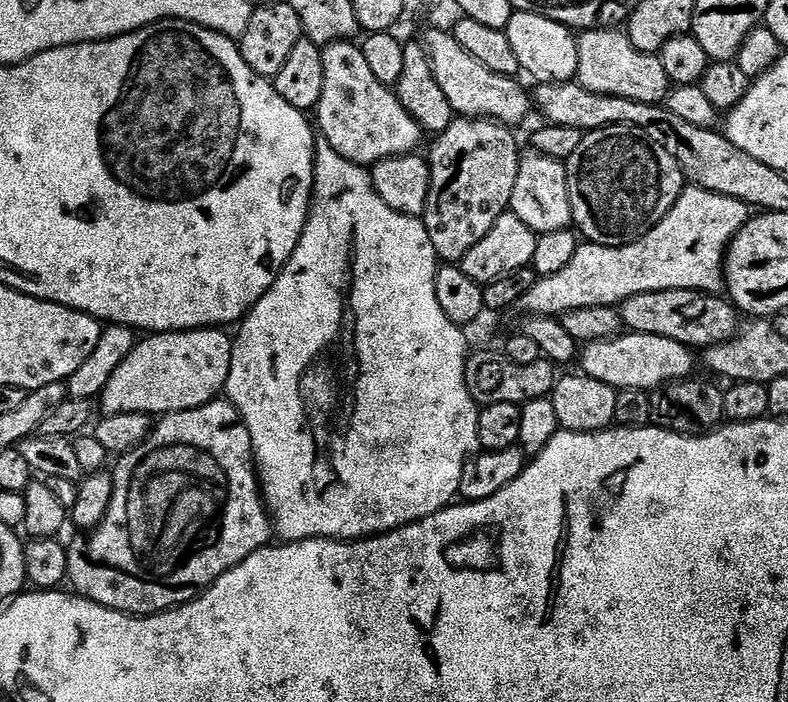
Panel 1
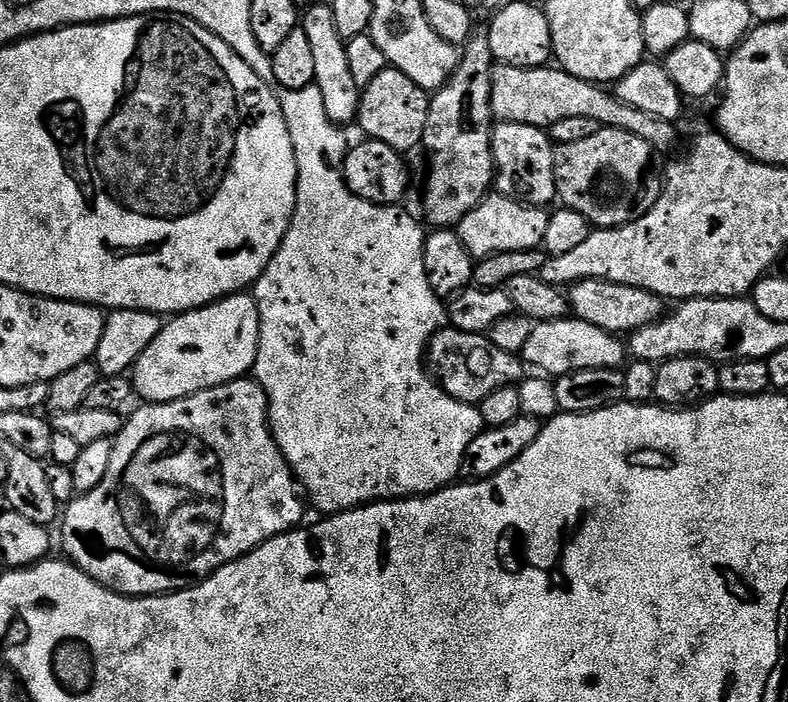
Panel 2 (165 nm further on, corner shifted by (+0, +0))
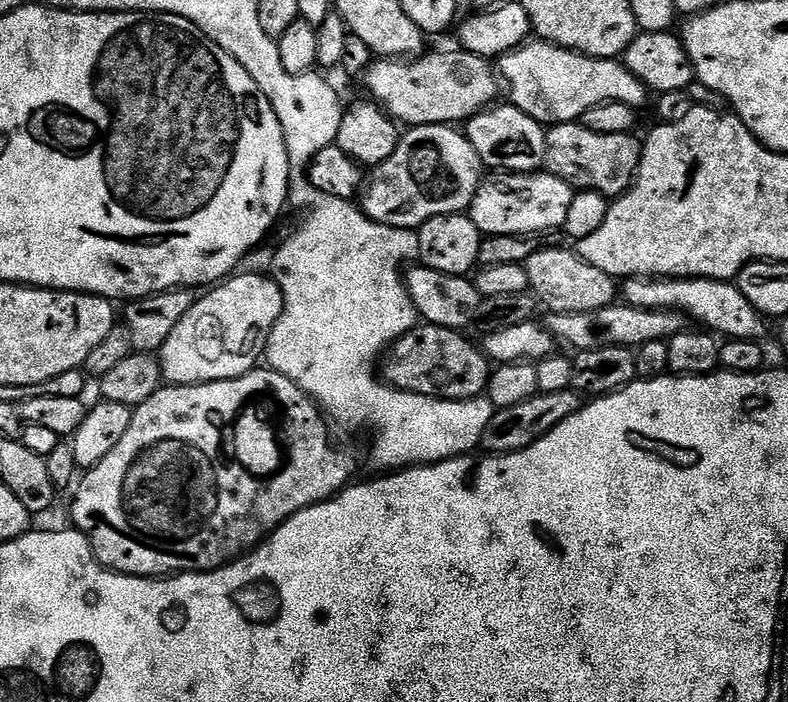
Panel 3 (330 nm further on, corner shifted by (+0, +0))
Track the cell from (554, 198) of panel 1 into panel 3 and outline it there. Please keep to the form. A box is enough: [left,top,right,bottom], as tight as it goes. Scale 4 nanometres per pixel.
[467,102,546,172]

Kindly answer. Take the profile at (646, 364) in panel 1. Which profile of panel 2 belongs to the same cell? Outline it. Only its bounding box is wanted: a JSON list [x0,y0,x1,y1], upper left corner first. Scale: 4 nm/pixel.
[522,318,626,378]

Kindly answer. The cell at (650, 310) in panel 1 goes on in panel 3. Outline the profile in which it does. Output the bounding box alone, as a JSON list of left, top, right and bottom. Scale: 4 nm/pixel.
[525,247,618,314]

